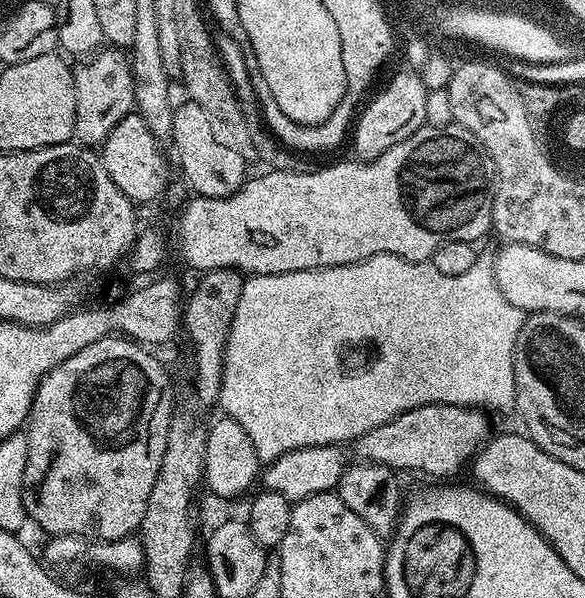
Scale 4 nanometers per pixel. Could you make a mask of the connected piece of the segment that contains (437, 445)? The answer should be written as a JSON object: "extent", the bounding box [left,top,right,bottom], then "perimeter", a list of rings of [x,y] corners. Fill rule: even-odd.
{"extent":[355,403,488,475],"perimeter":[[[431,403],[410,409],[378,429],[370,429],[355,440],[355,458],[381,463],[397,473],[425,471],[428,475],[454,475],[466,467],[476,452],[488,442],[488,419],[479,407],[459,407]]]}

